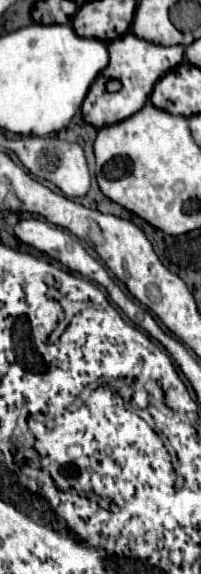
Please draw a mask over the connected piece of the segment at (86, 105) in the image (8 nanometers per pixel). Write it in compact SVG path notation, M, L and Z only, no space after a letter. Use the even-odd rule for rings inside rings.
M131 31L123 35L123 39L115 39L115 43L109 43L109 65L99 73L81 107L85 121L95 127L105 127L131 117L149 101L155 83L167 71L175 69L183 61L183 53L185 53L183 47L163 47L163 45L147 43L145 39L133 35ZM111 79L121 81L121 89L115 93L109 93L105 87L107 81Z

